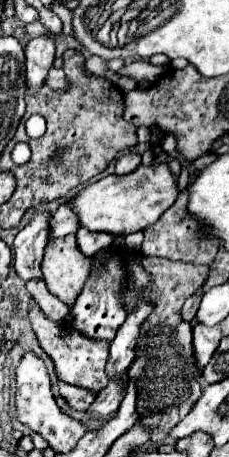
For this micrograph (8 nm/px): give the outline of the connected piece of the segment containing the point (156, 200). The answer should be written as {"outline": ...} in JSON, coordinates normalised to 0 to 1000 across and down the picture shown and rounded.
{"outline":[[[694,354],[677,363],[607,363],[572,381],[546,385],[459,385],[389,407],[371,407],[319,438],[328,464],[345,468],[354,495],[415,508],[476,512],[572,512],[598,503],[633,503],[677,490],[694,473],[755,451],[773,438],[773,385],[738,372],[729,354]]]}

